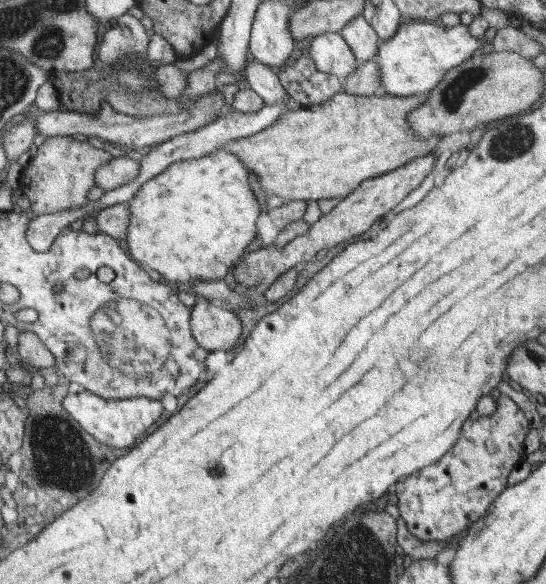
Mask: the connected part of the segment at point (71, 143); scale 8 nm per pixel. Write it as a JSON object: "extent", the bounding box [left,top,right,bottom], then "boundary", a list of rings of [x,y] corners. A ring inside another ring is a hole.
{"extent":[18,136,112,216],"boundary":[[[72,136],[44,140],[37,147],[36,155],[27,159],[18,181],[18,187],[31,201],[31,216],[81,209],[89,202],[88,191],[94,187],[94,173],[112,159],[110,152],[92,147],[88,142],[81,142]]]}

